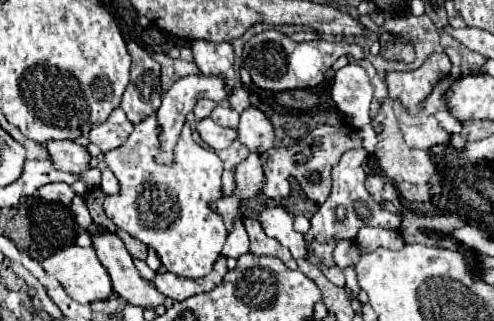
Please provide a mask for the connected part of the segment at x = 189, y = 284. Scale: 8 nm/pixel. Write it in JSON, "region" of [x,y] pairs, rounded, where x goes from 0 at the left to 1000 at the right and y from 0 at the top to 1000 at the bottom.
{"region":[[[445,798],[429,835],[429,847],[405,872],[389,872],[389,866],[372,866],[372,860],[356,860],[356,854],[344,854],[344,847],[316,847],[316,866],[312,866],[312,891],[340,928],[348,935],[377,935],[393,916],[405,916],[405,910],[421,910],[429,903],[433,891],[445,885],[445,872],[453,866],[453,854],[462,847],[457,835],[457,804]]]}

